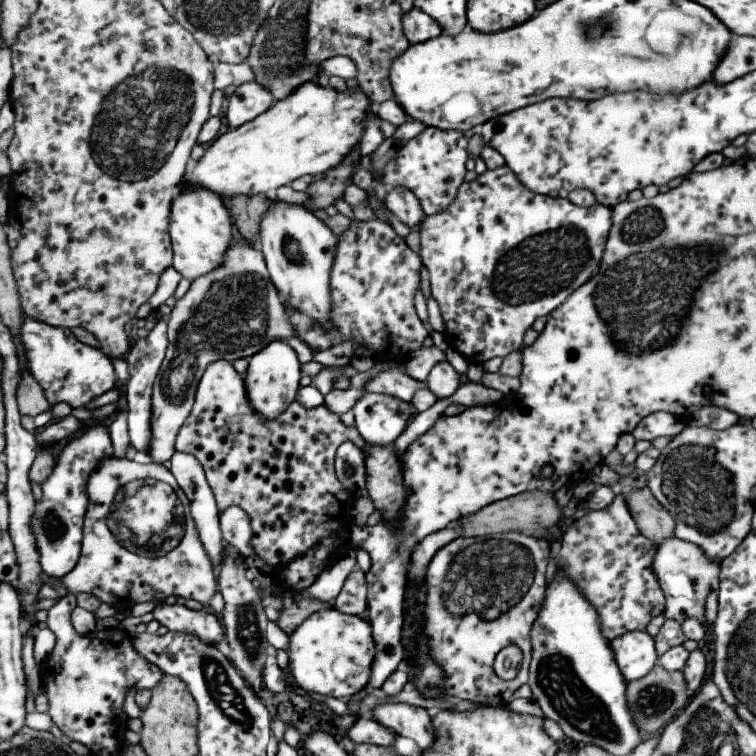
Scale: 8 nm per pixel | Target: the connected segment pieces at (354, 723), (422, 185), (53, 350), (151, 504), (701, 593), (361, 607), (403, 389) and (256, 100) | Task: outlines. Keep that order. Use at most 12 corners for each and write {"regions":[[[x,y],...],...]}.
{"regions":[[[376,719],[351,720],[346,735],[355,745],[394,746],[397,737]],[[424,127],[373,174],[412,190],[424,214],[449,207],[469,140]],[[24,314],[29,373],[51,405],[82,409],[120,384],[113,360]],[[106,457],[61,580],[113,612],[217,574],[170,469]],[[674,536],[653,569],[665,618],[696,619],[713,635],[705,604],[721,562]],[[350,571],[333,604],[368,621],[367,580]],[[397,366],[377,374],[366,392],[410,403],[426,383]],[[256,81],[236,87],[226,120],[238,128],[275,102],[270,89]]]}

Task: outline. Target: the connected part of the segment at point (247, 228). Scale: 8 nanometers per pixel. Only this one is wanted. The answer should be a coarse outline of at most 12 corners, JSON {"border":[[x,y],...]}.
{"border":[[268,194],[236,195],[226,202],[237,236],[251,245]]}

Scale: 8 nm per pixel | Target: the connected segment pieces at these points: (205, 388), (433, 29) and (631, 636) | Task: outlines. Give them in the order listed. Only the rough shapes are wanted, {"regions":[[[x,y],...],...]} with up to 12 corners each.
{"regions":[[[211,362],[177,451],[254,552],[290,561],[352,526],[337,448],[365,440],[324,405],[256,415]],[[412,7],[401,15],[411,45],[441,34],[439,22]],[[630,631],[609,641],[626,682],[658,662],[653,636]]]}

